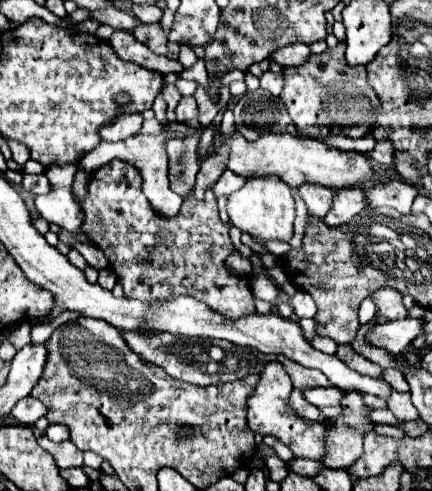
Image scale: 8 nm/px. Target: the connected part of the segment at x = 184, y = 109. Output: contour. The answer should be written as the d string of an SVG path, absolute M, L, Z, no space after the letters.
M183 97L175 109L175 115L179 121L187 121L187 119L193 119L193 117L199 117L199 109L197 109L197 103L193 97Z

